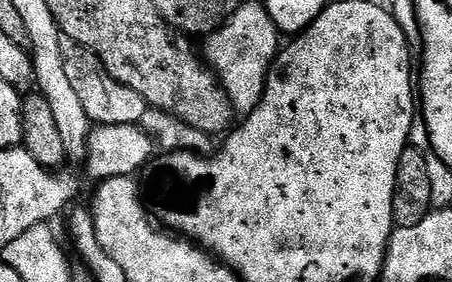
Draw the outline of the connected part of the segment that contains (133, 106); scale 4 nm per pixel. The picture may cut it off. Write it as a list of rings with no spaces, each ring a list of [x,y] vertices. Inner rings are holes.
[[[65,36],[60,40],[60,52],[64,56],[64,69],[68,80],[72,83],[72,89],[76,91],[80,101],[84,103],[84,112],[88,112],[91,123],[99,126],[112,124],[137,126],[143,121],[141,118],[148,113],[144,96],[140,96],[140,92],[132,92],[132,88],[117,82],[104,68],[97,54]]]

